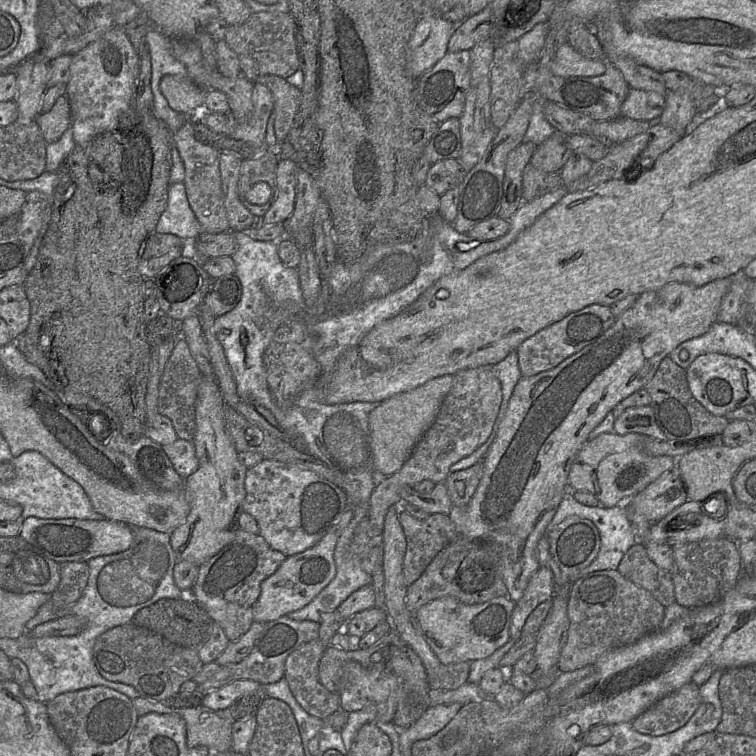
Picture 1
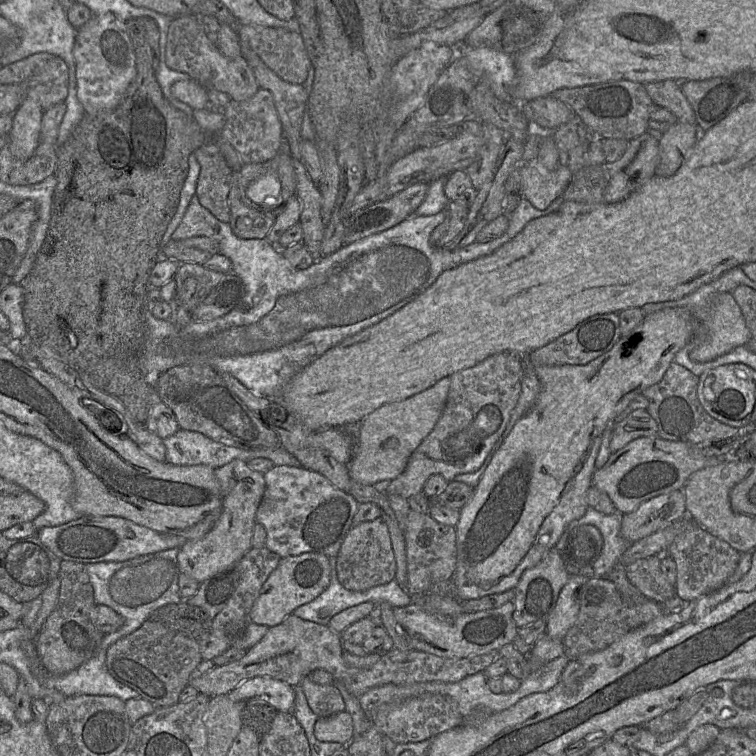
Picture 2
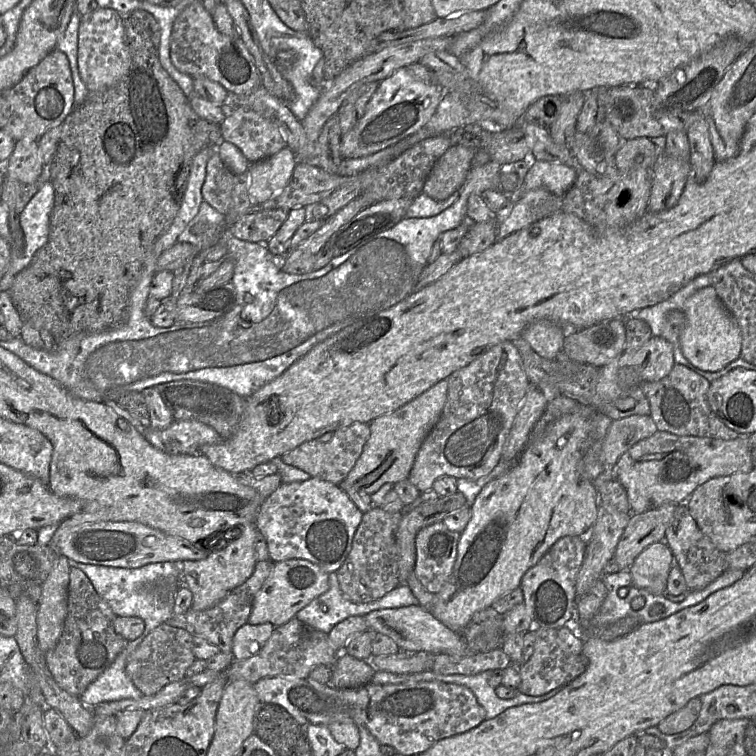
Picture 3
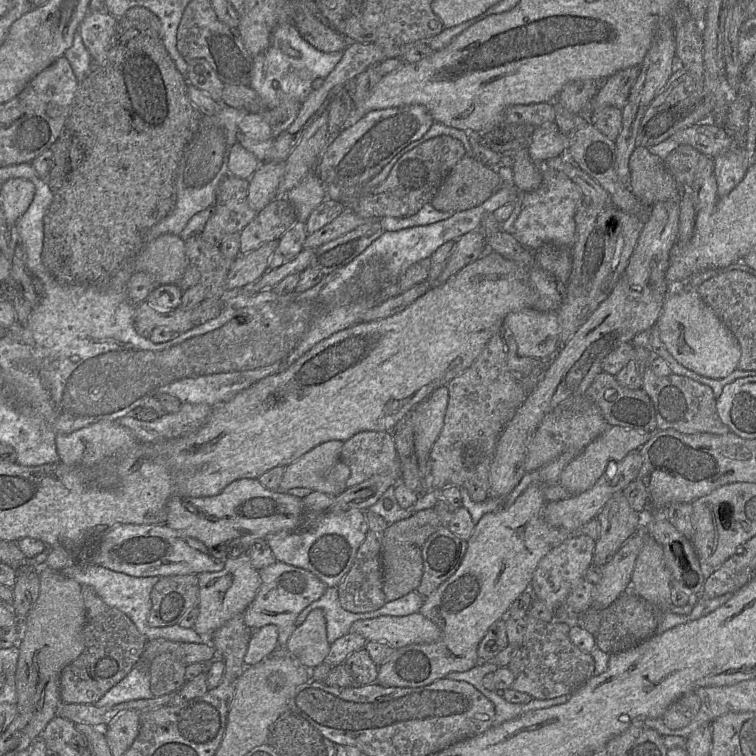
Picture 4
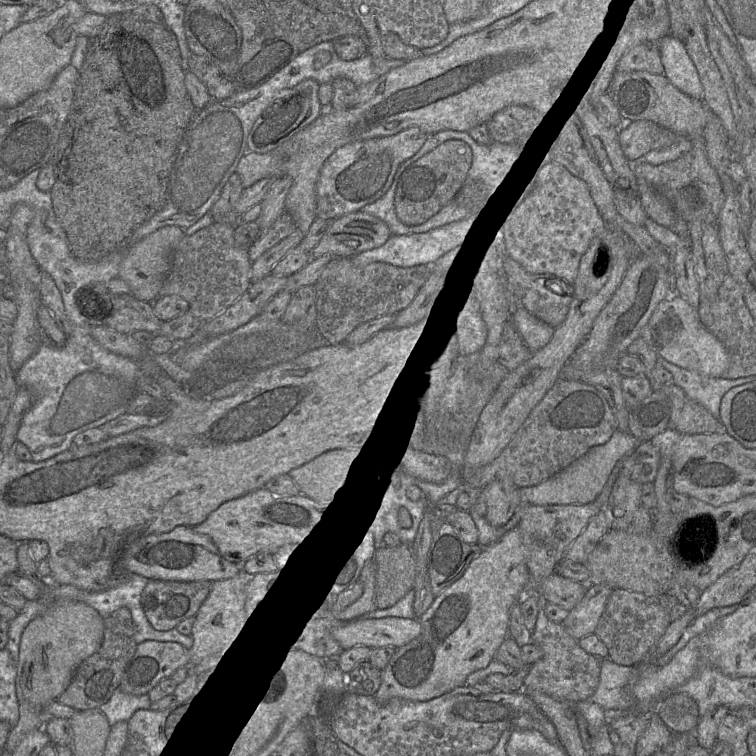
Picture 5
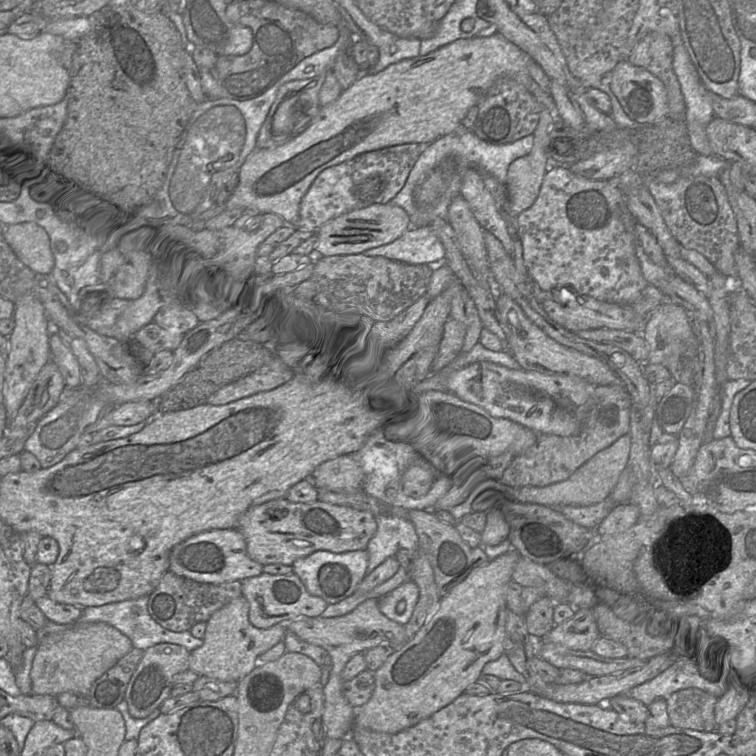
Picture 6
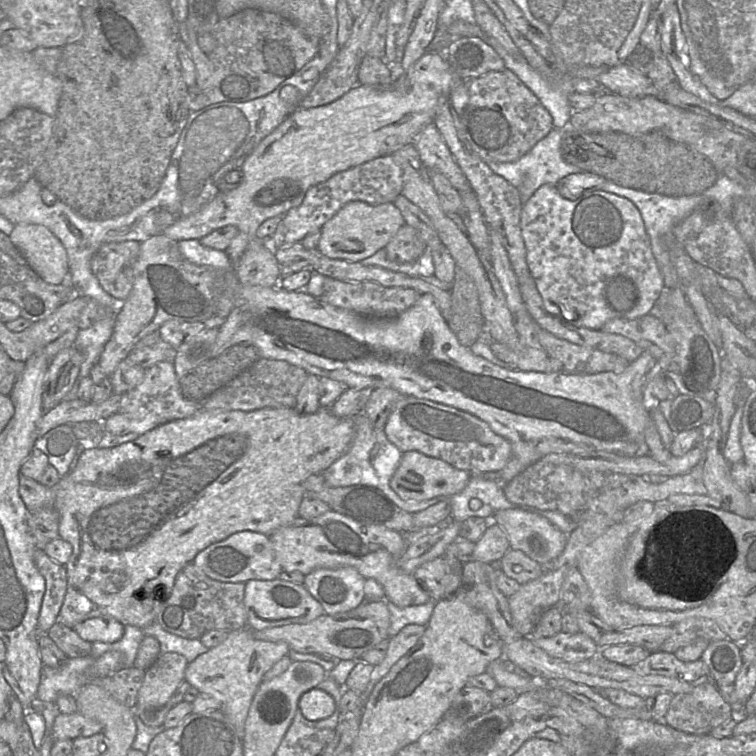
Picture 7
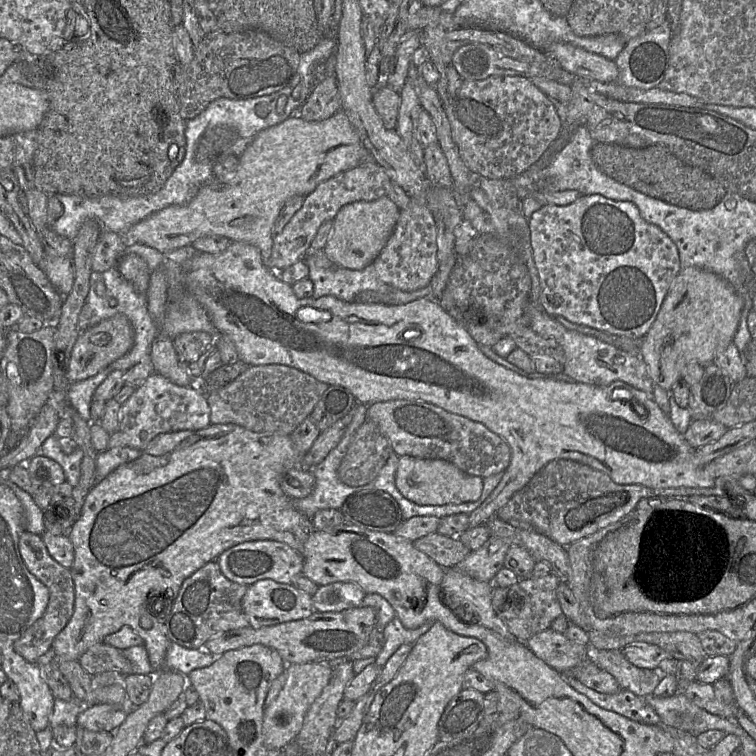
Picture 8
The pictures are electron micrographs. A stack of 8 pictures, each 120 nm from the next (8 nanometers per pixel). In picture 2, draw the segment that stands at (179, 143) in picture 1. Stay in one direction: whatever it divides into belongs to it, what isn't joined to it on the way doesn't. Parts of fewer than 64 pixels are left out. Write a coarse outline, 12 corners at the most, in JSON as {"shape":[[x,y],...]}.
{"shape":[[214,141],[193,155],[200,164],[195,196],[219,221],[230,222],[234,171]]}

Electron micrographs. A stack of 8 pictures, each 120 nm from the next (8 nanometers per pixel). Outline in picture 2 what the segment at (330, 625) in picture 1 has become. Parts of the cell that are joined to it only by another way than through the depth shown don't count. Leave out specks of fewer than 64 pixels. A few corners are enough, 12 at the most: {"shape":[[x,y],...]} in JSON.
{"shape":[[308,675],[299,686],[319,718],[345,710],[333,684],[316,684]]}

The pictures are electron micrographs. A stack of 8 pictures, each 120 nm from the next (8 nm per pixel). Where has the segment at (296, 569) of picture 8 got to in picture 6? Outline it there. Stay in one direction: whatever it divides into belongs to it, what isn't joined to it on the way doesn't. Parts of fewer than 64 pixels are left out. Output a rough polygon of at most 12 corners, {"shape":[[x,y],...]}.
{"shape":[[238,529],[175,545],[169,571],[200,583],[259,576]]}

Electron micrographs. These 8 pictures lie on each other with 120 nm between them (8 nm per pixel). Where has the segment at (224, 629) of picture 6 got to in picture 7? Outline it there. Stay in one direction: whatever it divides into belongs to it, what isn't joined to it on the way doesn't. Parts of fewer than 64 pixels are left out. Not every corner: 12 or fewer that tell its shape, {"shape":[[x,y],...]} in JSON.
{"shape":[[248,627],[188,663],[184,680],[219,702],[242,740],[264,674],[287,643]]}

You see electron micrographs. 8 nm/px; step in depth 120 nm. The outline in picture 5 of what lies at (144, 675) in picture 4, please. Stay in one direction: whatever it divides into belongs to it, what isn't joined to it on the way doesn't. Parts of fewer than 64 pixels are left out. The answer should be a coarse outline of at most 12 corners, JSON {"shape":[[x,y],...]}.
{"shape":[[118,689],[98,709],[112,726],[129,721],[138,710],[151,709],[148,694]]}

